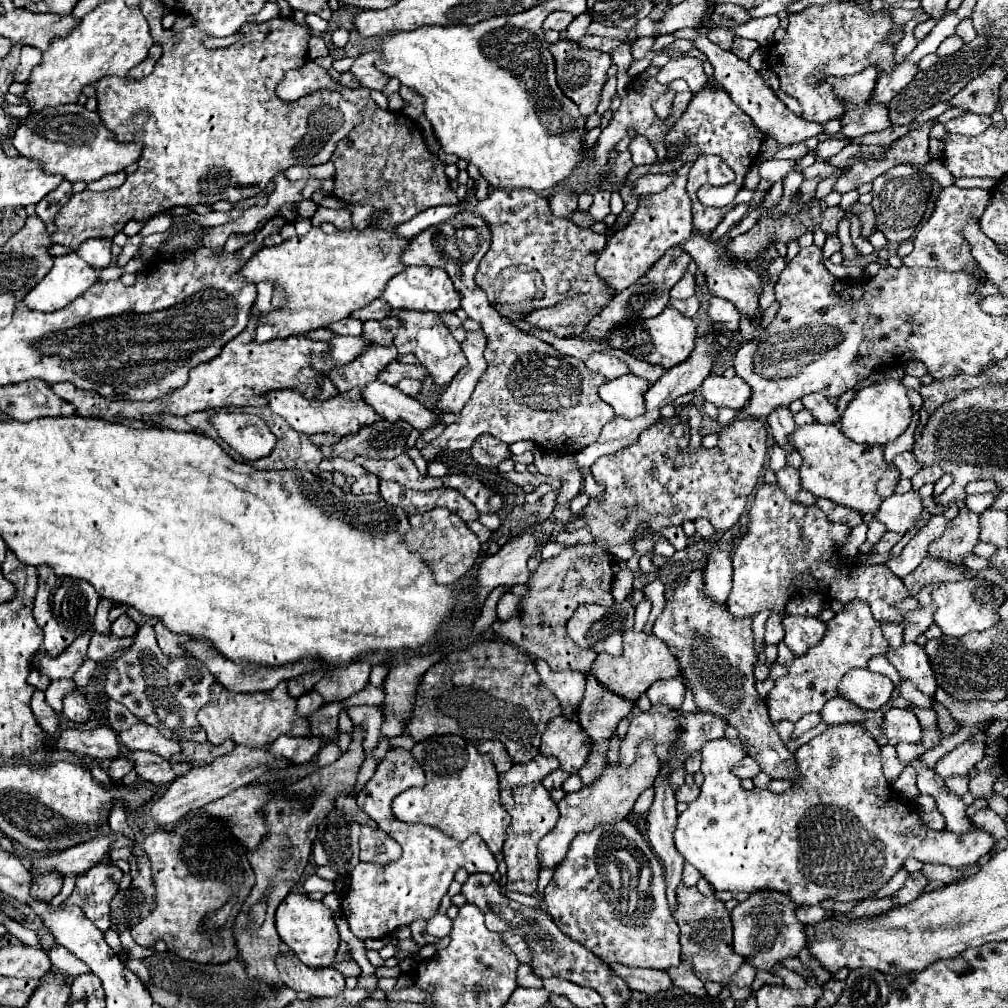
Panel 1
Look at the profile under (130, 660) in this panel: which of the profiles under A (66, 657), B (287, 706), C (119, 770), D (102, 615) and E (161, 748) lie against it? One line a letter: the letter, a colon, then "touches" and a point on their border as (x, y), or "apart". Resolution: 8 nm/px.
A: apart
B: touches (200, 708)
C: apart
D: apart
E: touches (158, 729)

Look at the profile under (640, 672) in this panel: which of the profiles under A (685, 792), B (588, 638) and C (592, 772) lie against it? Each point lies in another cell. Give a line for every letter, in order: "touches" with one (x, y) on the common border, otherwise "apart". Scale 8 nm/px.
A: apart
B: touches (622, 645)
C: touches (610, 690)

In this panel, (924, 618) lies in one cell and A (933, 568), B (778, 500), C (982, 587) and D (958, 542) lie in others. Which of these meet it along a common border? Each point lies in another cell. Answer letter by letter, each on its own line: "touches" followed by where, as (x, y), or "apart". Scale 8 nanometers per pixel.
A: touches (925, 587)
B: touches (912, 611)
C: touches (933, 602)
D: apart

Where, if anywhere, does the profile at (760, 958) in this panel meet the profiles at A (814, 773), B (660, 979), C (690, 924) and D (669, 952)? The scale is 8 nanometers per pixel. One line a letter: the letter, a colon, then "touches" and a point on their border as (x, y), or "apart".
A: touches (780, 891)
B: apart
C: touches (732, 939)
D: apart

